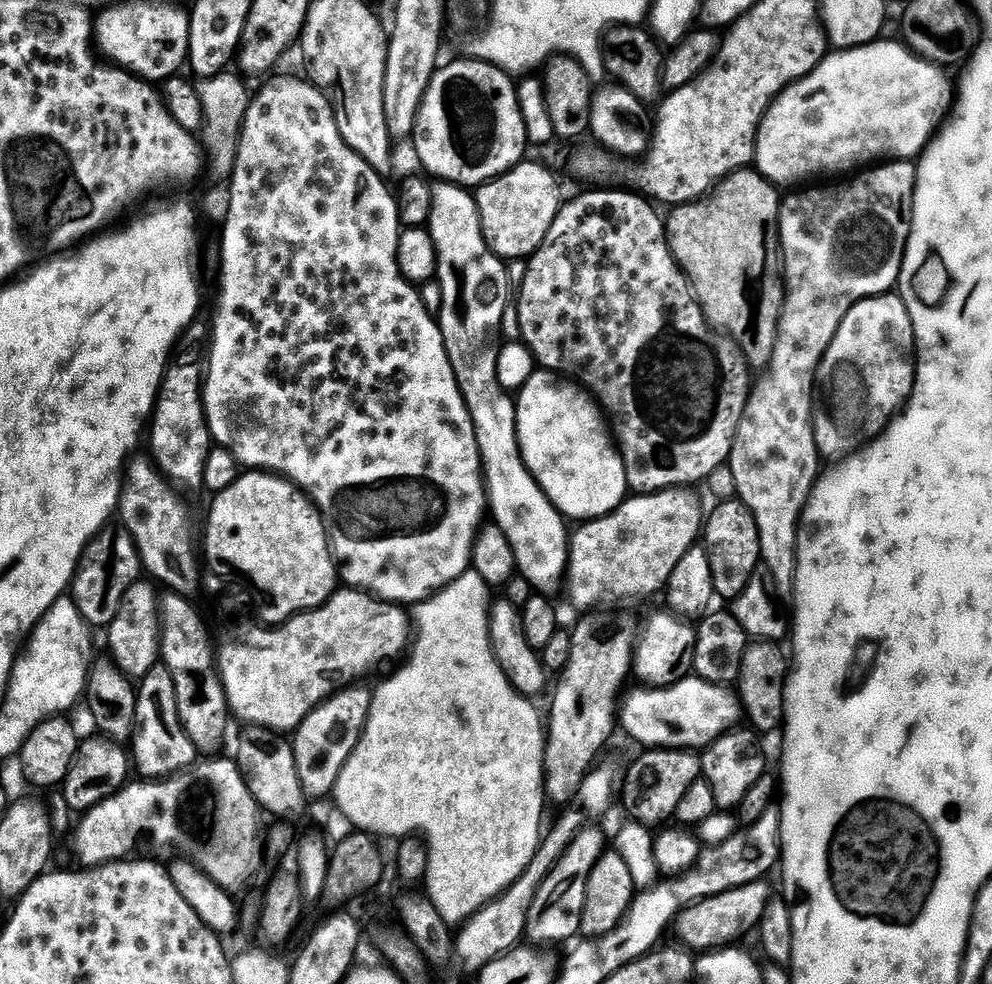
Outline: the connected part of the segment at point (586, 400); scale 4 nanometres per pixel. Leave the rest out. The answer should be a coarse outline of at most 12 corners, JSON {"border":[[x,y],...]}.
{"border":[[536,370],[518,392],[524,465],[560,515],[629,495],[591,391]]}

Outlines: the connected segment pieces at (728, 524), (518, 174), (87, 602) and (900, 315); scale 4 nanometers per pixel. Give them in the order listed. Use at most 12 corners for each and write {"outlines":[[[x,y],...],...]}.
{"outlines":[[[741,500],[707,513],[714,590],[734,602],[762,564],[758,522]],[[521,162],[474,192],[488,249],[540,249],[562,203],[555,174]],[[106,526],[70,585],[93,629],[118,618],[142,576],[127,528]],[[903,295],[846,314],[818,369],[821,453],[882,435],[915,389]]]}

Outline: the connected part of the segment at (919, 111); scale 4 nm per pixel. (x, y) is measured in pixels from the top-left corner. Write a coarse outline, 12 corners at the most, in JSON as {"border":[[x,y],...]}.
{"border":[[881,38],[773,100],[773,184],[911,161],[954,104],[943,67]]}

